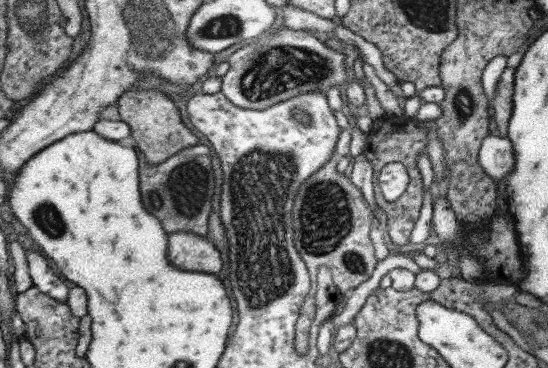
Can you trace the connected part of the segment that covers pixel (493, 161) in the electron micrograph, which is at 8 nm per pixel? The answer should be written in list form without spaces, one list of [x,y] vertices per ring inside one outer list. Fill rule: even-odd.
[[[486,135],[479,152],[481,169],[494,180],[498,194],[505,200],[503,180],[513,167],[514,151],[507,137]]]

